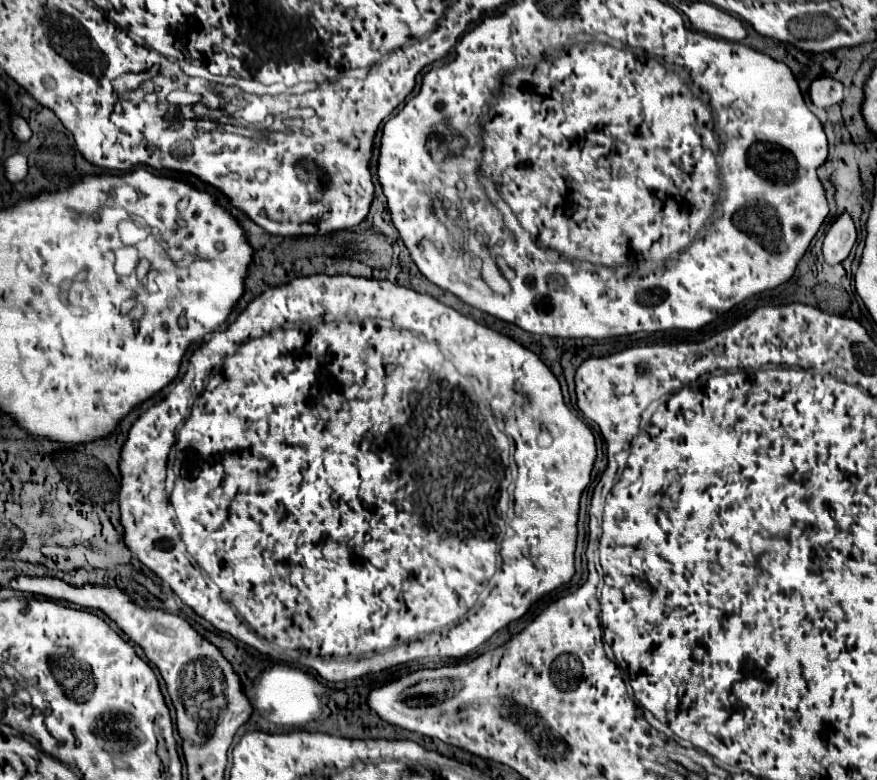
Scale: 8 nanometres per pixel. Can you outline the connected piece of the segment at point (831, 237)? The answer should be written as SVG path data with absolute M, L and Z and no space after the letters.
M844 211L842 215L836 217L836 221L830 225L830 229L826 231L824 237L824 245L822 245L822 253L826 257L828 263L842 263L852 245L856 241L856 229L854 229L854 221L852 217Z

